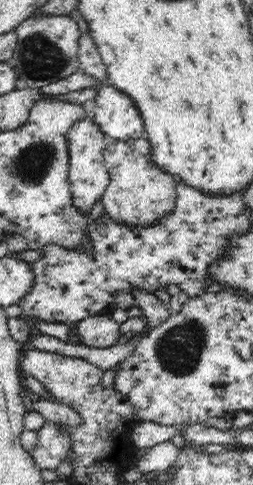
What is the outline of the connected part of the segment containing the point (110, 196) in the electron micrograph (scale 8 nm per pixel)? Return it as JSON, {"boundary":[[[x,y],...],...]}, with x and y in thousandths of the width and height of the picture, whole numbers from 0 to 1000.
{"boundary":[[[577,280],[506,291],[431,289],[407,330],[431,357],[431,379],[399,414],[435,449],[506,466],[585,466],[692,431],[708,371],[617,340]]]}

